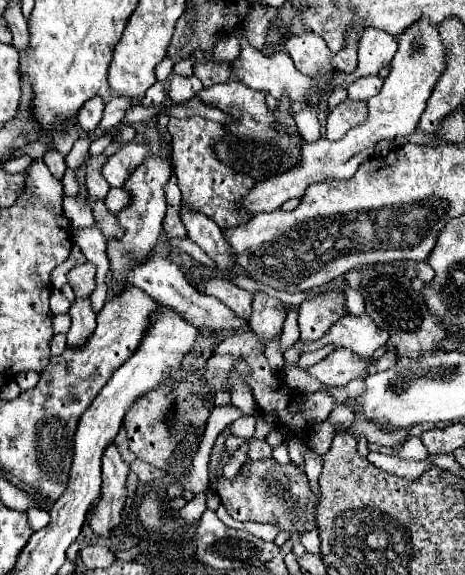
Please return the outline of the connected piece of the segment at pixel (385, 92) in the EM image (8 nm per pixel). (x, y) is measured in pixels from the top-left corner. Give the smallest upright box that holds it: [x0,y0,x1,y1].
[242,21,446,213]

